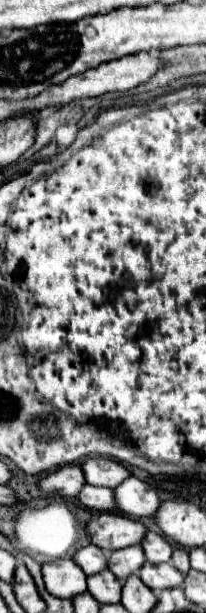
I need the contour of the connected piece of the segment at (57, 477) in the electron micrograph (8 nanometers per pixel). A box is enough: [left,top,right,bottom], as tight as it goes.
[38,466,84,496]

